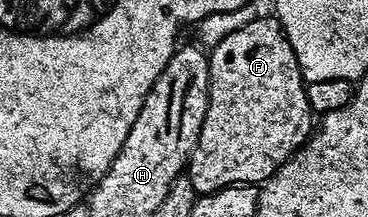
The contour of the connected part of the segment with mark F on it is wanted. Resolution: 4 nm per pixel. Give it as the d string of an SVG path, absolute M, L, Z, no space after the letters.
M277 17L257 18L252 21L252 24L244 24L244 28L236 28L236 32L232 32L232 36L220 40L220 44L212 47L208 57L210 60L210 103L206 109L204 124L200 128L198 143L188 163L188 177L192 180L192 188L196 188L199 196L223 190L226 186L244 186L265 182L304 145L312 133L312 111L306 95L307 82L302 78L300 64L296 64L296 52L292 52L292 44L288 44L288 36L284 32L284 28L279 24Z

